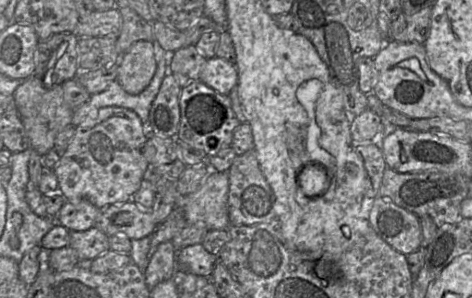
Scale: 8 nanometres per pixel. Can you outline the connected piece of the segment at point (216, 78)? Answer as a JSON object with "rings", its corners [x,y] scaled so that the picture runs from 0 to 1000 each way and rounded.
{"rings":[[[453,188],[436,198],[422,268],[468,319],[483,319],[502,289],[502,232],[496,211]]]}

